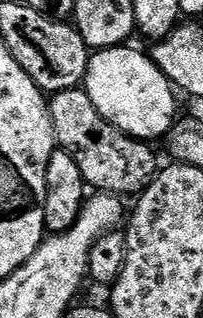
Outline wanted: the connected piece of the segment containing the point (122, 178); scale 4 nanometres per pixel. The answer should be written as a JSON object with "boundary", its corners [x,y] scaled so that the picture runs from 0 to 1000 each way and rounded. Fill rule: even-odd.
{"boundary":[[[379,270],[320,289],[271,292],[251,305],[246,336],[256,393],[276,412],[276,450],[310,475],[350,484],[365,509],[384,509],[384,535],[404,535],[404,560],[438,594],[493,610],[631,623],[645,604],[685,610],[724,591],[778,538],[778,513],[768,516],[768,491],[749,481],[744,450],[675,440],[567,403],[463,340],[463,324],[448,321],[409,274]]]}

